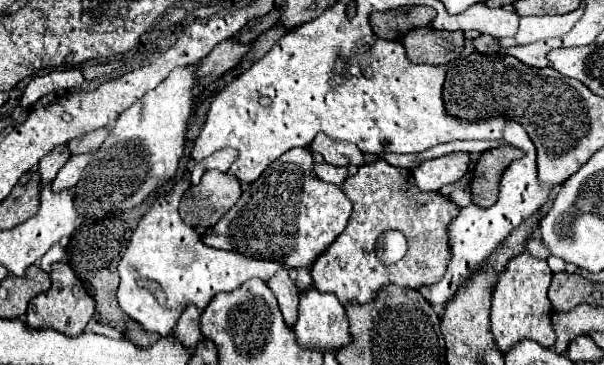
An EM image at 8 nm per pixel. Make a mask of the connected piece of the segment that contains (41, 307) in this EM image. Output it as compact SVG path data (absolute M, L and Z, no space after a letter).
M57 262L51 266L51 282L53 284L47 292L31 300L29 310L27 310L27 324L31 328L53 328L67 336L81 334L95 312L95 300L87 294L81 280L75 276L75 272L65 262Z

